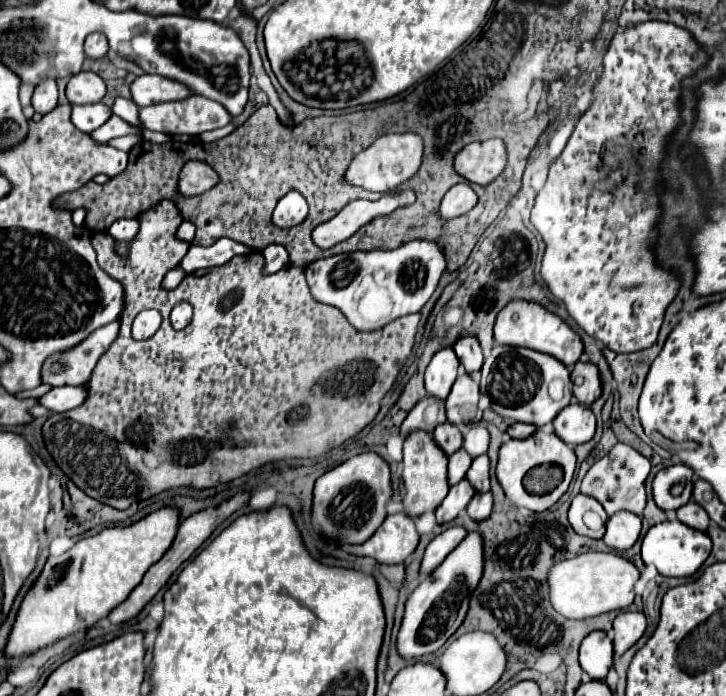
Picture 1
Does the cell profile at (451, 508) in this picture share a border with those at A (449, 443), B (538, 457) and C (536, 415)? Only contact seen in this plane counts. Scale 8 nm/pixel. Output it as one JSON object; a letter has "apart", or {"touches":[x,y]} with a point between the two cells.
{"A":"apart","B":"apart","C":"apart"}

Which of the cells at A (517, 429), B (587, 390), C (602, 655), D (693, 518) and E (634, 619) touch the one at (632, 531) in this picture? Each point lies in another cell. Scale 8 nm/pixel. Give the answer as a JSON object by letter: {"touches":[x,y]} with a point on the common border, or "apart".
{"A":"apart","B":"apart","C":"apart","D":"apart","E":"apart"}

